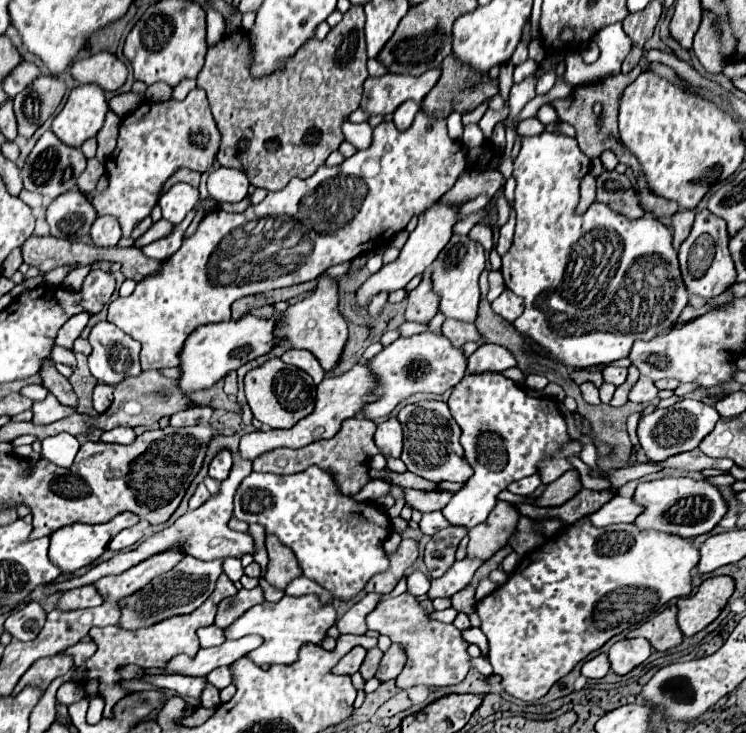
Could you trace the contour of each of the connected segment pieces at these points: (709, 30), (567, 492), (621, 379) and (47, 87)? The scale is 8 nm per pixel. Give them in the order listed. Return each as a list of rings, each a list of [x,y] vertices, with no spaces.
[[[706,12],[702,16],[702,24],[694,36],[694,54],[700,60],[700,64],[706,68],[706,72],[720,74],[728,60],[722,60],[718,52],[718,36],[714,34],[714,16]]]
[[[576,470],[566,472],[564,476],[560,476],[558,480],[554,480],[552,484],[548,484],[534,504],[542,506],[542,508],[562,506],[564,502],[568,502],[570,498],[574,498],[574,494],[580,492],[580,488],[582,488],[582,484],[580,484],[578,472]]]
[[[607,366],[603,370],[602,375],[605,382],[620,386],[625,382],[627,378],[627,368]]]
[[[38,76],[14,98],[14,114],[18,118],[18,132],[30,138],[58,108],[66,84],[56,76]]]

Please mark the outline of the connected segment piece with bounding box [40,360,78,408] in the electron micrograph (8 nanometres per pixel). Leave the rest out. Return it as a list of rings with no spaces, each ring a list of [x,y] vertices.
[[[50,360],[44,362],[40,376],[42,376],[44,386],[48,388],[48,392],[54,394],[60,404],[70,406],[70,408],[76,408],[78,406],[78,398],[76,398],[72,386],[70,386],[70,382],[62,374],[56,372],[56,368],[54,368],[54,364]]]

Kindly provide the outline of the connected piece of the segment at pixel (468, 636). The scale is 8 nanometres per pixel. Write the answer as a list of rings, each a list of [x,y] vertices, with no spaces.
[[[470,628],[470,630],[464,630],[462,634],[464,634],[464,640],[466,640],[466,642],[476,644],[476,646],[482,650],[482,656],[488,658],[488,656],[486,656],[486,652],[488,652],[488,640],[486,640],[486,636],[482,634],[480,628]]]

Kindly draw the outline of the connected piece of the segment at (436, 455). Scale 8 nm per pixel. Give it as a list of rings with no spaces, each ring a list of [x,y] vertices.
[[[424,400],[418,404],[408,404],[400,410],[398,420],[404,428],[404,452],[400,460],[406,464],[406,468],[426,478],[434,484],[440,482],[466,482],[474,472],[470,464],[464,460],[464,450],[460,446],[460,428],[456,420],[450,416],[446,402],[436,400]]]

